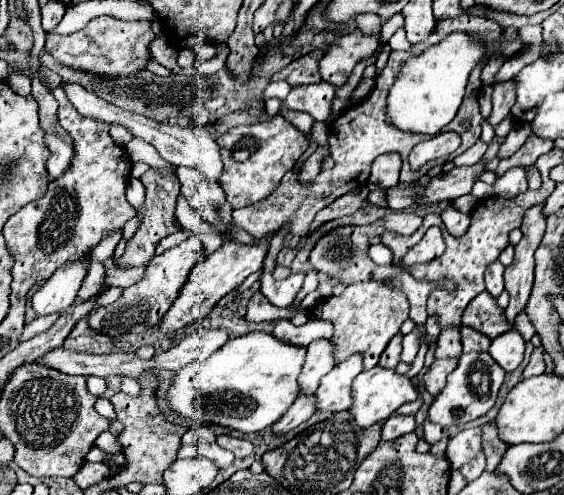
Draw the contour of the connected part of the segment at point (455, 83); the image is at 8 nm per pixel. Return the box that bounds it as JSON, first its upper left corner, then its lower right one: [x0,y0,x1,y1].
[387,32,525,134]

